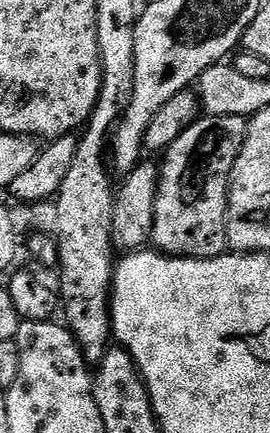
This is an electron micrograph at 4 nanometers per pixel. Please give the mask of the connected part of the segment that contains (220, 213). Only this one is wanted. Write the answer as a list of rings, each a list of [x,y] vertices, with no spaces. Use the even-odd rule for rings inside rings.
[[[202,115],[188,130],[179,134],[171,147],[165,149],[160,161],[161,181],[157,183],[155,198],[155,224],[153,226],[152,247],[167,256],[179,256],[195,260],[210,260],[226,251],[225,219],[229,213],[229,179],[239,150],[243,150],[245,135],[249,129],[244,116]]]

